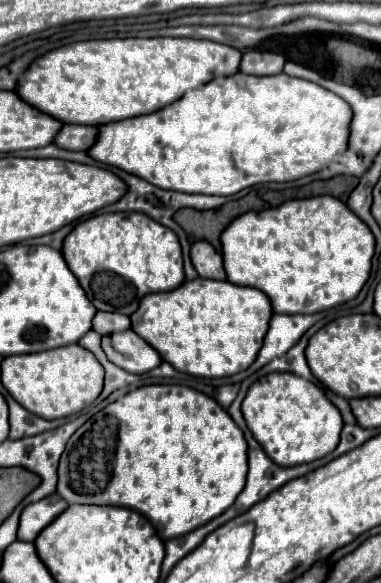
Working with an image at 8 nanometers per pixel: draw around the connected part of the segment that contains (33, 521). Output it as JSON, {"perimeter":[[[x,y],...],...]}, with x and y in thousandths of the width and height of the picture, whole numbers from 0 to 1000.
{"perimeter":[[[131,847],[126,854],[73,864],[58,875],[52,885],[52,902],[47,902],[47,926],[63,930],[89,930],[94,919],[147,889],[157,885],[168,875],[178,871],[178,864],[168,861],[168,854],[157,854],[157,847]]]}

